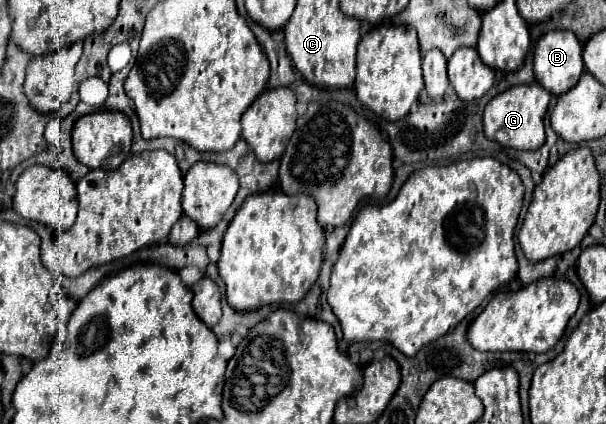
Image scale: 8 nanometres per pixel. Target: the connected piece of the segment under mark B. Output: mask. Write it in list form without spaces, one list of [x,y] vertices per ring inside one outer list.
[[[548,31],[534,47],[536,81],[560,97],[572,89],[584,73],[582,45],[572,31]]]

